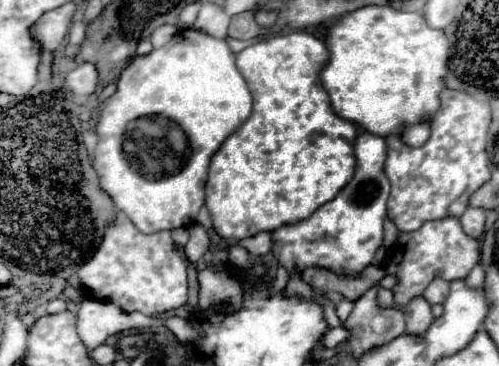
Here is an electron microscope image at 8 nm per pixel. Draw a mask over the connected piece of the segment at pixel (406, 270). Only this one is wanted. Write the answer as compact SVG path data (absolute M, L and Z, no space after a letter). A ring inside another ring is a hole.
M454 216L432 220L414 232L402 232L386 264L386 274L394 274L398 278L392 288L396 300L394 306L404 308L414 296L422 294L434 278L444 278L448 282L466 278L476 262L480 262L480 242L464 234L458 218Z

